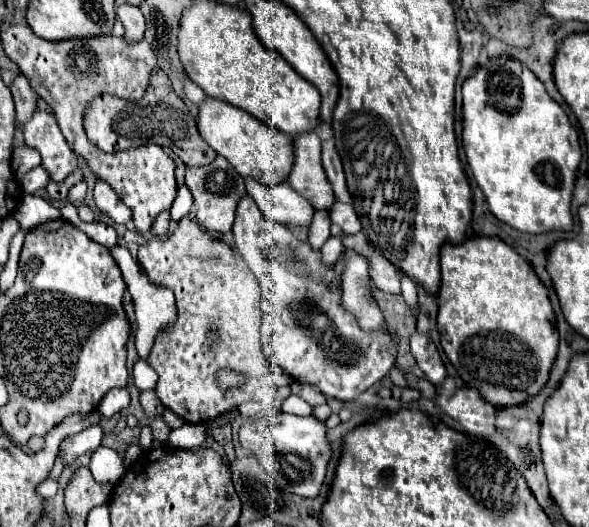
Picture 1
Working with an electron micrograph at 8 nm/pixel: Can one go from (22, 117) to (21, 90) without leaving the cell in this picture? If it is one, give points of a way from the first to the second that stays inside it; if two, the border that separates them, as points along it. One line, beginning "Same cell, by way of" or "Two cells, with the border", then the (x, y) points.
Same cell, by way of (31, 103)

